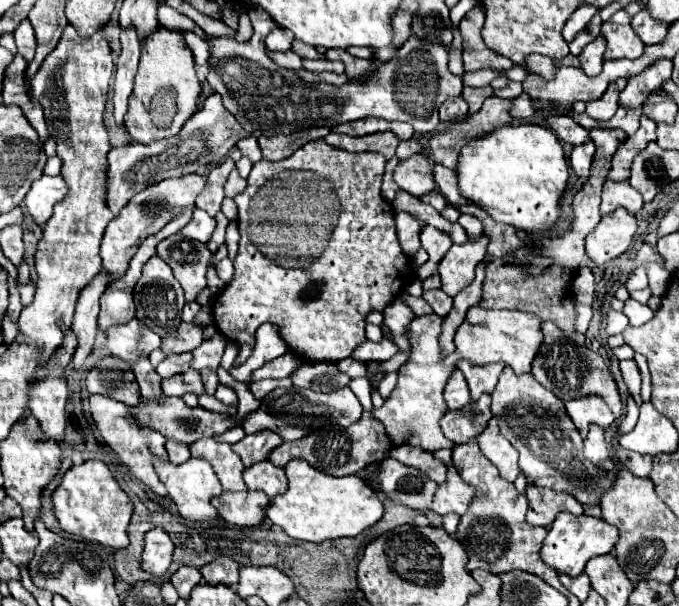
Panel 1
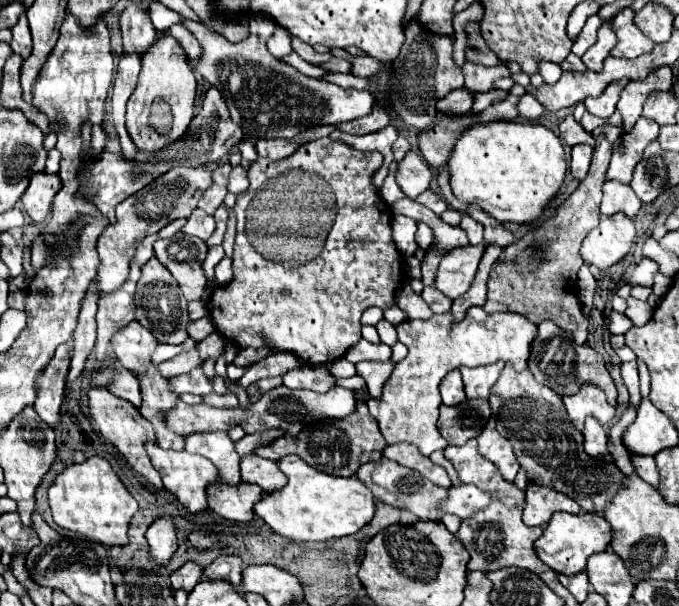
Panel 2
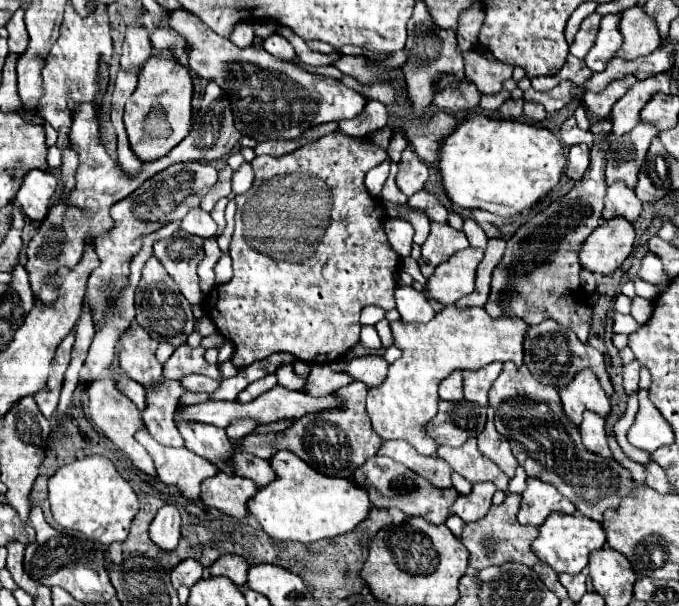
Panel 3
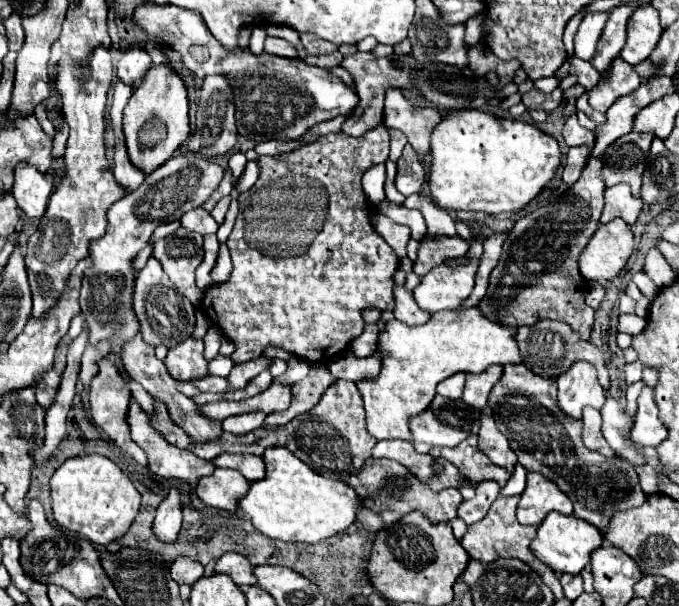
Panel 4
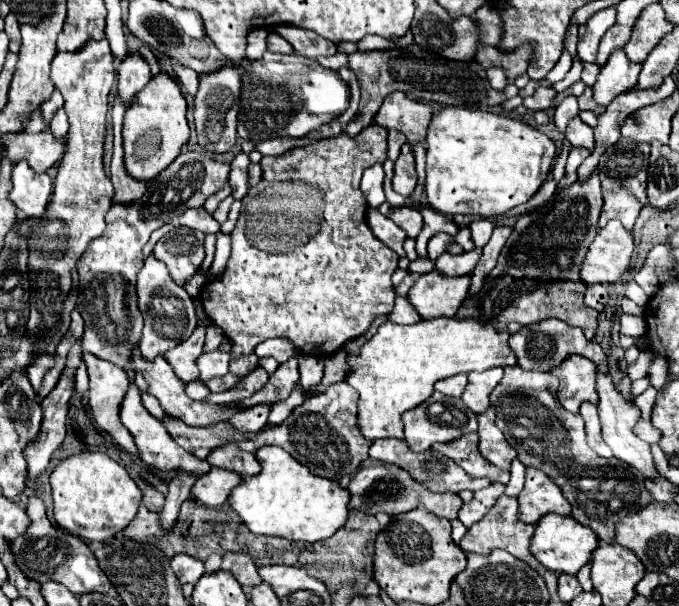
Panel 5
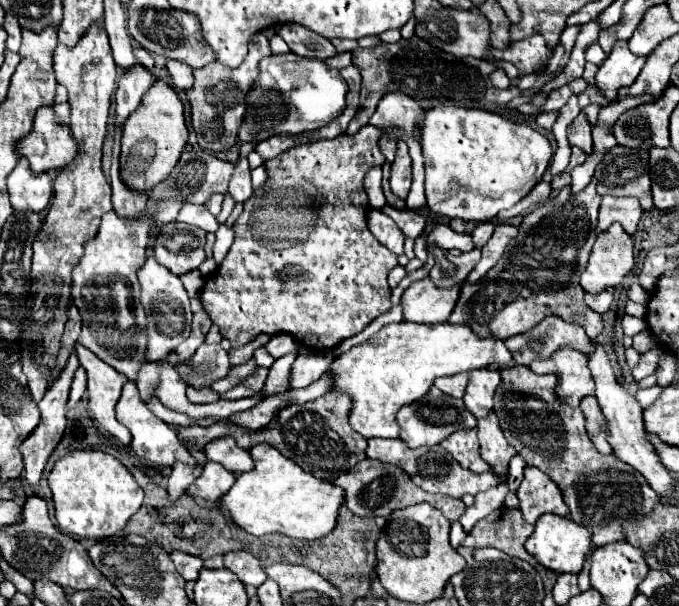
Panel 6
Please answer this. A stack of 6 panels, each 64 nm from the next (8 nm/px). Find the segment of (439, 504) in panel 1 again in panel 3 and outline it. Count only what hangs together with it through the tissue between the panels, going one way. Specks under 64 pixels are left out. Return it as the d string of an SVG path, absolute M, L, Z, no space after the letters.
M492 482L472 486L470 494L458 494L456 502L452 504L452 514L460 516L464 522L480 520L480 516L484 516L488 512L494 492L496 492L496 488Z

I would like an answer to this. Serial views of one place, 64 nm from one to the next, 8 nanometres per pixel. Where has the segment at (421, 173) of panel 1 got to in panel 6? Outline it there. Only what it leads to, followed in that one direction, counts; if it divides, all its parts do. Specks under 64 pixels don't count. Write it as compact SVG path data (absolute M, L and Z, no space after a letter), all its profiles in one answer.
M398 142L398 152L396 152L396 160L392 162L392 172L390 172L390 186L392 192L398 198L406 198L410 192L410 184L412 184L412 158L408 154L408 146L406 142Z

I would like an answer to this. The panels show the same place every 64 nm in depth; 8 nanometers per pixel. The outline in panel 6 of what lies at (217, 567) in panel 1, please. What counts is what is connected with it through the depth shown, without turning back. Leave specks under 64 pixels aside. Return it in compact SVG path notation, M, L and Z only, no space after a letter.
M244 550L224 554L224 568L232 570L244 586L260 586L266 580L258 558Z

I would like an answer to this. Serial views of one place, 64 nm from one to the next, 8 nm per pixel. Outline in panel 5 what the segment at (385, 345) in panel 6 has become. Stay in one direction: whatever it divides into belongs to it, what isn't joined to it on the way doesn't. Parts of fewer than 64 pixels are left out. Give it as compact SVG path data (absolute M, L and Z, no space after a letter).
M432 318L412 326L402 326L396 322L386 322L378 328L372 340L368 340L360 356L350 356L352 370L346 376L346 382L358 390L358 426L368 440L380 438L404 438L402 414L418 408L434 392L434 384L442 378L460 374L460 372L484 372L494 366L516 366L516 354L508 346L508 332L498 332L492 324L482 324L474 318Z

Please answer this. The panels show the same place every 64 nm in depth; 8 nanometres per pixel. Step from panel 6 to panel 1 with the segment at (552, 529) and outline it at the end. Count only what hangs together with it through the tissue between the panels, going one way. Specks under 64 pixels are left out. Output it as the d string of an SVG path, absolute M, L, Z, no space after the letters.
M560 512L548 530L540 556L548 566L556 568L556 572L562 572L568 576L578 576L584 572L584 566L592 556L602 556L602 554L612 552L616 542L618 542L618 530L612 524L608 524L606 520L586 516L586 514L574 516L568 512Z

